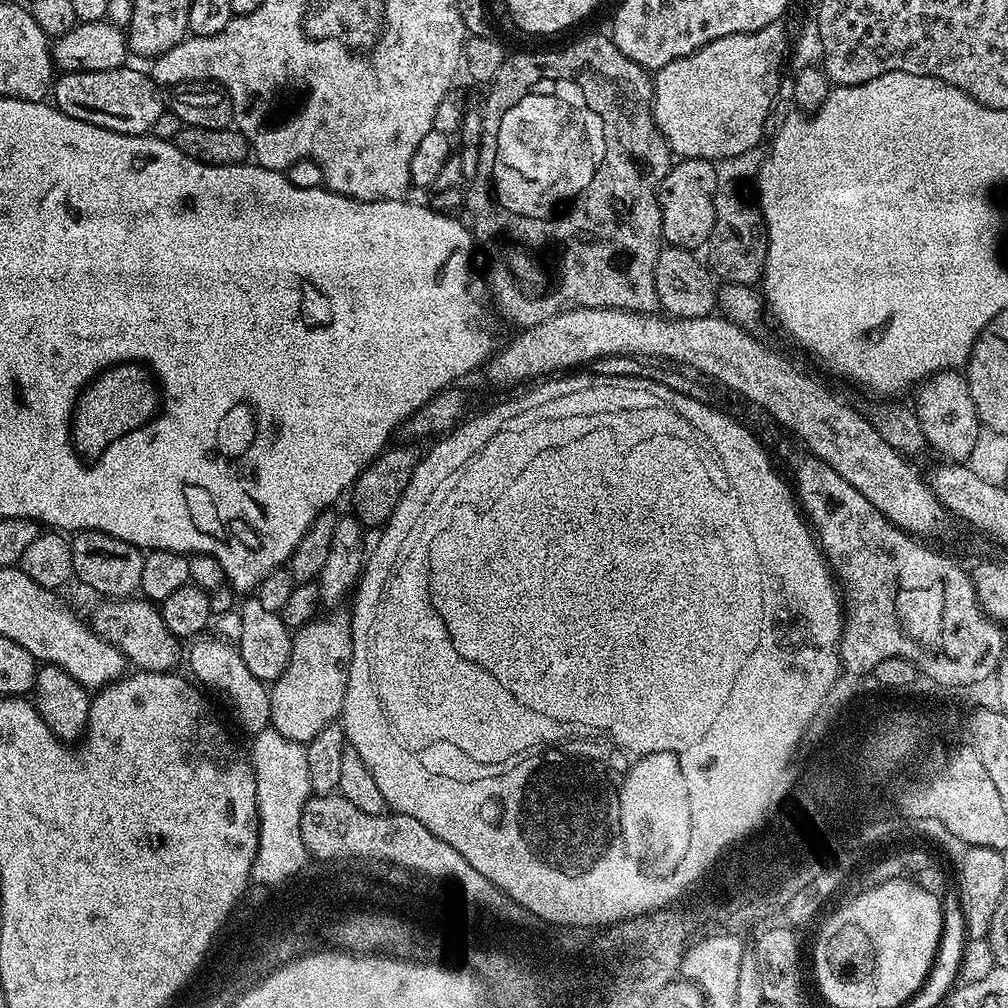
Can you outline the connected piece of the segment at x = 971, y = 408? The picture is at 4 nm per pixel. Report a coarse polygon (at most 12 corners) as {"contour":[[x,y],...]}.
{"contour":[[937,372],[915,392],[929,445],[967,461],[982,427],[967,379]]}

